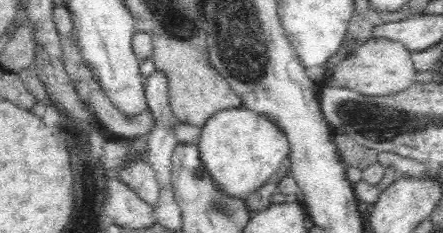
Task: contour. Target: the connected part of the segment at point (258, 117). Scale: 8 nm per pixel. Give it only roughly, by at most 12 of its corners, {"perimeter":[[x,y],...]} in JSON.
{"perimeter":[[216,111],[199,156],[216,186],[244,199],[289,158],[264,115]]}

